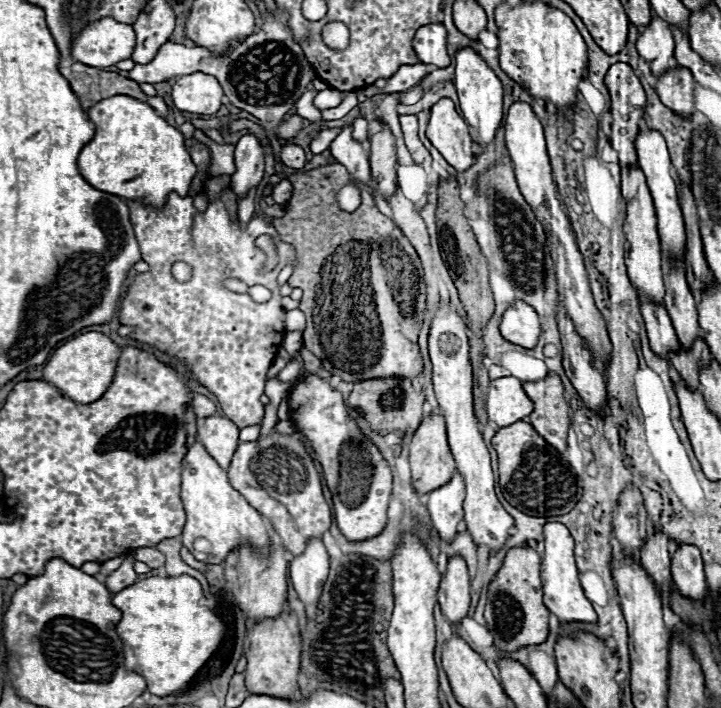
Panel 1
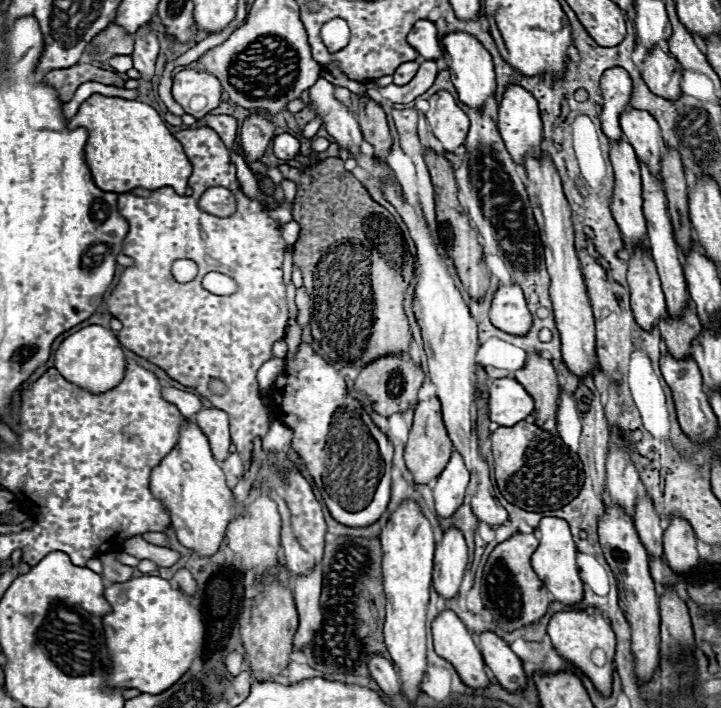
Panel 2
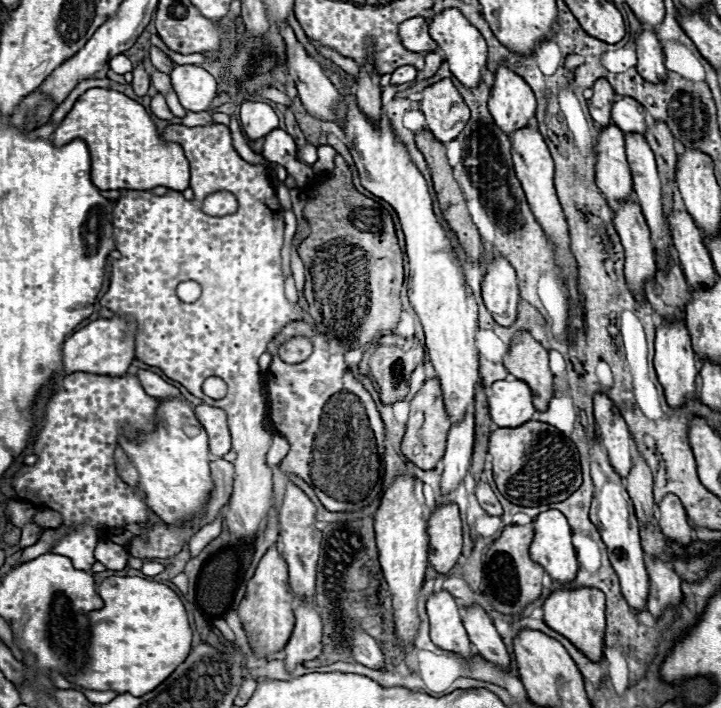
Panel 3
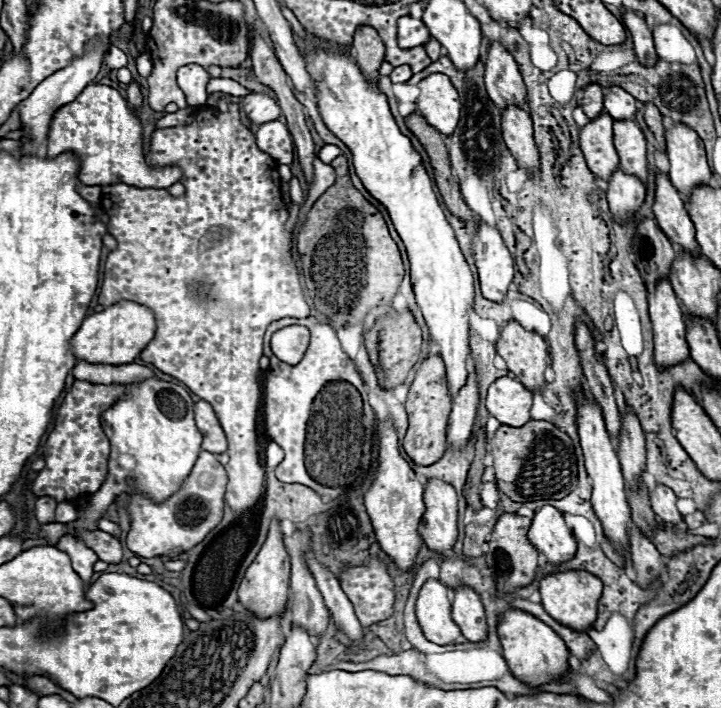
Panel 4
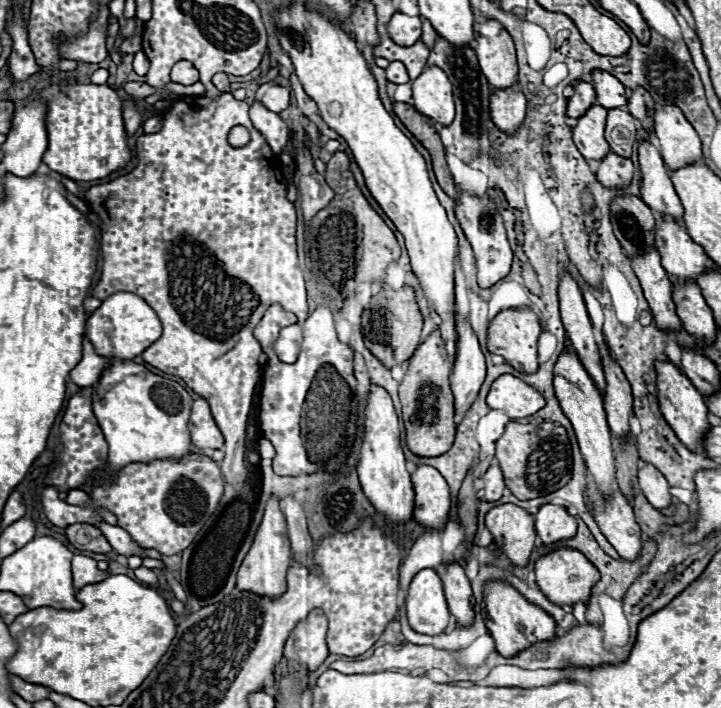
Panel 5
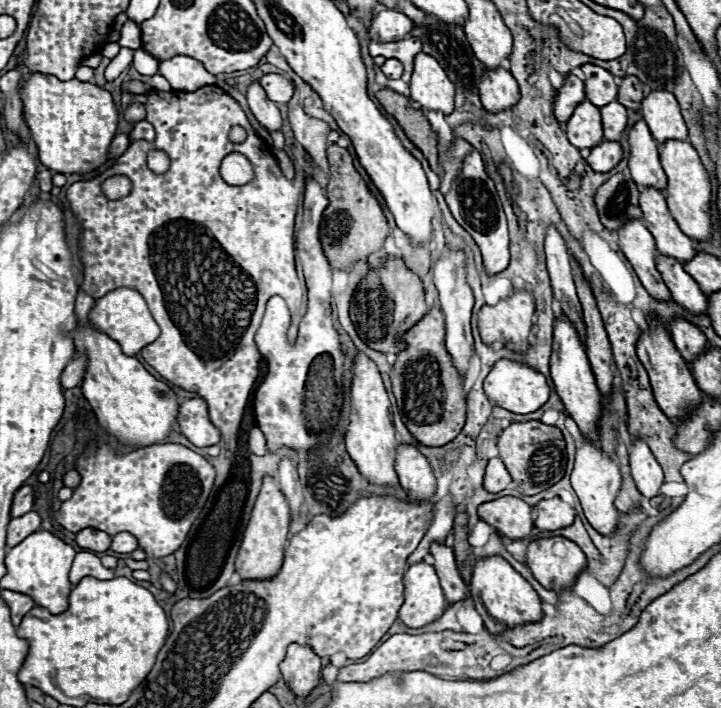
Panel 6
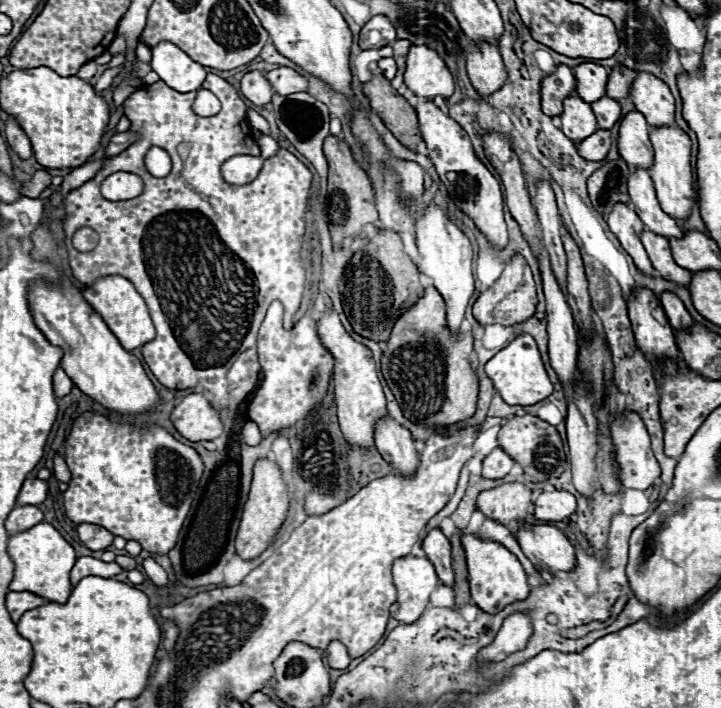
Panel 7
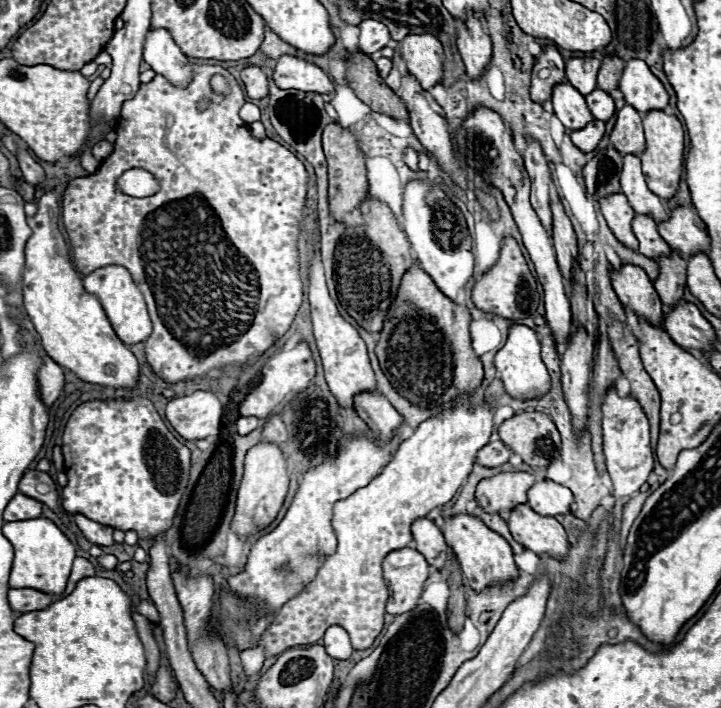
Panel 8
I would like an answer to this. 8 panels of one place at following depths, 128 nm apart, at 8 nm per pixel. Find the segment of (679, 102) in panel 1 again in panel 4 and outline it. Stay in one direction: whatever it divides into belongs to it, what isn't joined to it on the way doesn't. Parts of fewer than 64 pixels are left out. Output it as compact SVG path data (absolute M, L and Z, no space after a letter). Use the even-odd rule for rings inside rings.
M624 10L622 16L626 22L626 28L632 34L638 62L642 66L656 66L658 56L656 56L656 48L654 48L654 40L652 40L652 30L646 26L646 20L634 12L628 12L628 10Z

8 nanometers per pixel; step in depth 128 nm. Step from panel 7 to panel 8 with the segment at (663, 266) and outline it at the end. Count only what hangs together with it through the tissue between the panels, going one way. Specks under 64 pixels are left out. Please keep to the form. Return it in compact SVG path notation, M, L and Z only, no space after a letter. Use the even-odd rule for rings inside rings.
M636 214L634 222L632 222L632 232L640 242L640 252L644 256L648 256L650 260L656 260L660 256L670 256L670 246L666 246L666 242L662 242L656 222L650 216Z

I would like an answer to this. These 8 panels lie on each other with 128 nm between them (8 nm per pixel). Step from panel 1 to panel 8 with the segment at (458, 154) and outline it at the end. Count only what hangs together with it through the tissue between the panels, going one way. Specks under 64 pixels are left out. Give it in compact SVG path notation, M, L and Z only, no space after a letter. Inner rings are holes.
M410 34L402 40L402 58L408 72L420 82L424 90L442 82L444 52L438 38L432 34Z

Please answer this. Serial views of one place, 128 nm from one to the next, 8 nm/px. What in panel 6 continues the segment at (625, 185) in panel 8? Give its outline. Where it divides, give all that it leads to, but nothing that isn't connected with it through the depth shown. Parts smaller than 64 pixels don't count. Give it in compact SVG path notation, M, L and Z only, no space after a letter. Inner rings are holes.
M646 188L640 196L640 206L644 212L644 224L652 232L658 252L682 264L690 262L696 256L694 240L686 238L686 234L682 234L682 230L678 228L666 206L664 194L654 188Z

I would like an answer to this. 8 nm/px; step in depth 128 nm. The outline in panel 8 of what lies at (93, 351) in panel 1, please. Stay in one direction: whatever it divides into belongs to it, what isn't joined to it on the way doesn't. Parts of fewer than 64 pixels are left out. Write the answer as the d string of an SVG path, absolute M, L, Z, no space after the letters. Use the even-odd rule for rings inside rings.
M122 266L98 268L92 274L84 276L84 288L88 294L94 294L100 300L114 332L118 334L118 338L124 344L144 342L152 334L152 322L150 322L150 316L146 310L146 302L144 302L142 292L136 288L136 284L126 268L122 268Z

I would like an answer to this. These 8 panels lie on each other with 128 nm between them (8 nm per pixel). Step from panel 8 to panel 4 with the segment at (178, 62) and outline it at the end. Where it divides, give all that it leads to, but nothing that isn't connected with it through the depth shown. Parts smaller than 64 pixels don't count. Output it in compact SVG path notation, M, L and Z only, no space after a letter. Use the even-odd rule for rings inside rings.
M188 64L178 70L178 86L184 90L188 106L206 104L208 80L210 80L210 74L198 64Z

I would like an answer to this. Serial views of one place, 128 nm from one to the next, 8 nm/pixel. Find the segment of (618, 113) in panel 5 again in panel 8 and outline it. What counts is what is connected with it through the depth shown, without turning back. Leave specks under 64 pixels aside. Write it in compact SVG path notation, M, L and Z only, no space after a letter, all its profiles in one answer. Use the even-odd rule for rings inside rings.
M596 88L592 94L588 94L586 102L588 102L588 108L590 108L592 116L598 118L600 122L608 122L614 116L614 112L616 112L614 100L610 98L610 94L606 94L600 88Z

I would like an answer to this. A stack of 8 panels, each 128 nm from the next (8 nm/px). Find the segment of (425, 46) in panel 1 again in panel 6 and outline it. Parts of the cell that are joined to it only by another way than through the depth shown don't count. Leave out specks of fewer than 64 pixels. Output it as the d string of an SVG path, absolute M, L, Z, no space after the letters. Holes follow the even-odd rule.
M382 10L380 14L374 16L368 36L372 40L382 40L382 42L400 42L410 36L414 28L414 22L396 10Z

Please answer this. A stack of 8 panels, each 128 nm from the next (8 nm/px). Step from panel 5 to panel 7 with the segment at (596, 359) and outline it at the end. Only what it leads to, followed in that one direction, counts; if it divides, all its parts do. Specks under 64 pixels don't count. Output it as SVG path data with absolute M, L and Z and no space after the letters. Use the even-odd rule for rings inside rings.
M540 182L536 186L534 204L536 204L536 212L538 212L538 222L542 228L544 250L548 252L552 272L554 272L562 292L566 294L566 254L564 254L564 246L562 246L556 198L554 198L554 192L548 182Z

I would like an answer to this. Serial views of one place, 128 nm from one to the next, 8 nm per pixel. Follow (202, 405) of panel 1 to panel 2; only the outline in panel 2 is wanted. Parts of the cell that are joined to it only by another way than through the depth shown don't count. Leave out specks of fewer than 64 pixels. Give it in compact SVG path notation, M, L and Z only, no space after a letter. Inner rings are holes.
M164 388L164 398L168 402L174 402L174 406L178 406L178 410L182 412L184 418L192 418L194 414L198 414L202 410L202 400L190 392L182 392L176 388Z

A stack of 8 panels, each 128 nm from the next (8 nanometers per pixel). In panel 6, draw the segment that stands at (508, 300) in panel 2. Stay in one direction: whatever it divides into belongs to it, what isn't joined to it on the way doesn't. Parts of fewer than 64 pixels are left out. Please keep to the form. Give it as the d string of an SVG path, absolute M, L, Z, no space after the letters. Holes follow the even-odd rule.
M454 138L452 146L444 150L440 146L440 164L444 168L442 174L442 194L446 196L446 204L452 210L458 224L474 238L474 242L480 248L484 270L486 274L494 276L506 270L510 254L508 254L508 228L506 228L506 216L502 210L502 202L498 198L498 192L494 188L492 178L484 172L484 162L480 154L464 140Z

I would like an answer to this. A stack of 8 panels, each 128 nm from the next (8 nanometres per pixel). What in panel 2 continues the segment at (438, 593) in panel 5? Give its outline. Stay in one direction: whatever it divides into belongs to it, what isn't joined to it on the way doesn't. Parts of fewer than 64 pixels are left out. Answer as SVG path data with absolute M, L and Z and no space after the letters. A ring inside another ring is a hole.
M452 610L438 614L438 618L432 622L432 636L436 654L454 666L466 686L474 690L490 686L482 652L474 646L472 634Z

